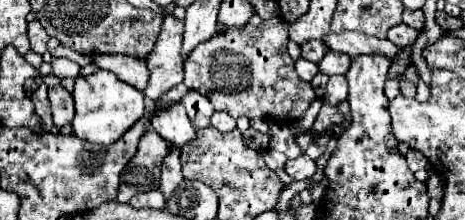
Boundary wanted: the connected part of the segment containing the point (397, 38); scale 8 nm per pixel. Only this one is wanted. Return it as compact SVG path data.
M399 23L399 25L391 27L391 31L387 31L387 39L391 39L391 43L395 43L399 47L411 45L417 39L417 35L419 35L419 31L407 27L405 23Z

